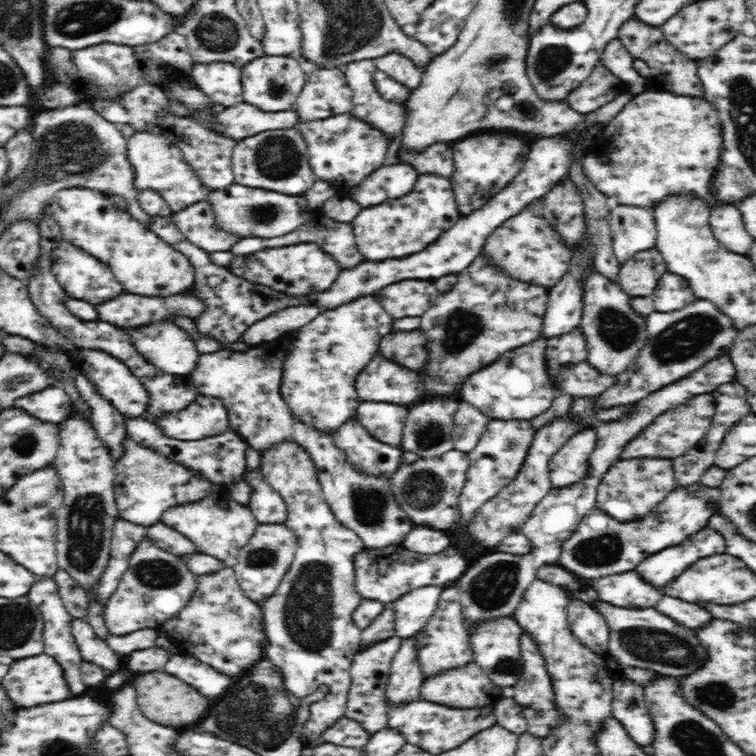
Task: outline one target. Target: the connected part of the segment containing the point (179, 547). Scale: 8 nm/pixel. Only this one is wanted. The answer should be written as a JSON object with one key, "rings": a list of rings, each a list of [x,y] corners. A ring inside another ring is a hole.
{"rings":[[[161,520],[154,523],[154,526],[146,527],[146,537],[154,541],[156,546],[179,557],[198,553],[198,549],[194,547],[194,543],[188,537],[166,526]]]}

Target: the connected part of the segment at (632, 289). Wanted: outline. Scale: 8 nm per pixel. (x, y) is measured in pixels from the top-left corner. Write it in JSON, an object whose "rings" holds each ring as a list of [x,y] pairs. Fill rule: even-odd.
{"rings":[[[657,249],[644,250],[621,264],[617,282],[631,297],[650,296],[660,276],[669,271],[666,268]]]}

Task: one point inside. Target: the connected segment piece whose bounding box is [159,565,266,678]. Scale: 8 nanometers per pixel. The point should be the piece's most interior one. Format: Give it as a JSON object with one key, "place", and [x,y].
{"place":[221,626]}

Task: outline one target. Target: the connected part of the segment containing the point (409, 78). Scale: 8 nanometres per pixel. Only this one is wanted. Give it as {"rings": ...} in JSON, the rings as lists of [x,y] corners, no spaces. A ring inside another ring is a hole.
{"rings":[[[398,51],[382,55],[374,59],[374,63],[376,63],[376,70],[386,73],[388,77],[408,88],[418,88],[422,82],[422,69]]]}

